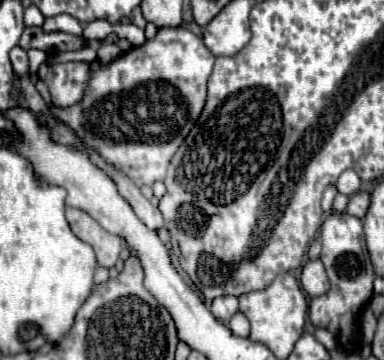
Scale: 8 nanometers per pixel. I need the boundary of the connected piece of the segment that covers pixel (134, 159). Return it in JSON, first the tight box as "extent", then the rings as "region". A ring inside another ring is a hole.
{"extent":[20,30,214,186],"region":[[[158,30],[158,34],[142,46],[130,48],[116,60],[104,64],[98,58],[90,62],[90,80],[84,90],[84,98],[68,108],[46,104],[36,92],[30,78],[20,80],[22,96],[34,114],[44,114],[56,122],[64,122],[86,148],[92,148],[102,156],[102,160],[116,170],[124,172],[136,186],[152,186],[156,180],[166,178],[166,168],[170,158],[176,154],[178,146],[184,142],[188,132],[194,128],[206,104],[206,82],[214,66],[214,54],[204,46],[204,42],[190,30]]]}

